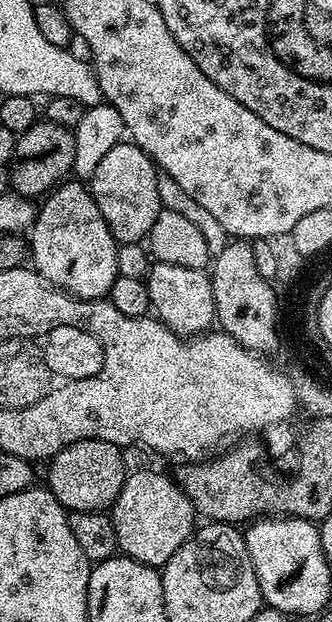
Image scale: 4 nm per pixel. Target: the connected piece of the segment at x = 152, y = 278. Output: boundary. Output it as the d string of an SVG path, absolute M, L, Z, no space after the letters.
M153 261L148 267L146 281L150 292L151 313L175 334L195 336L213 329L216 305L211 277L204 270L178 268L178 264Z

